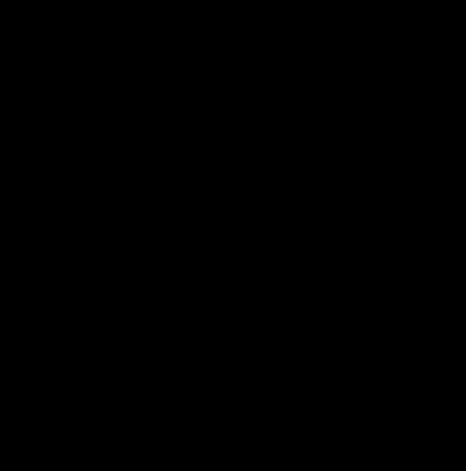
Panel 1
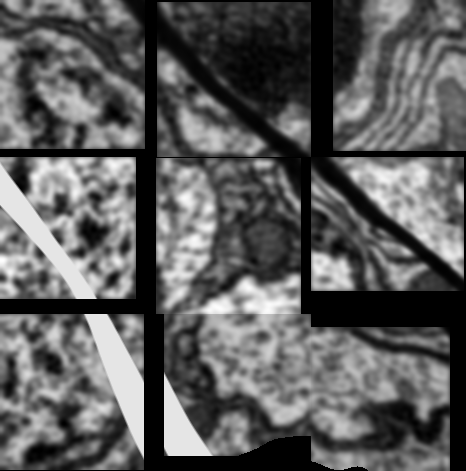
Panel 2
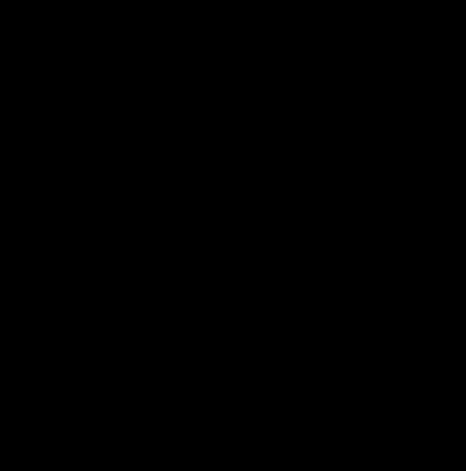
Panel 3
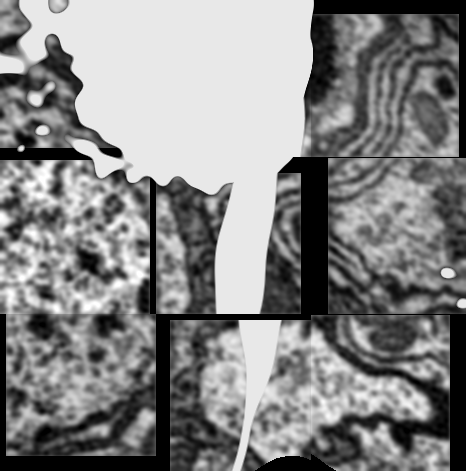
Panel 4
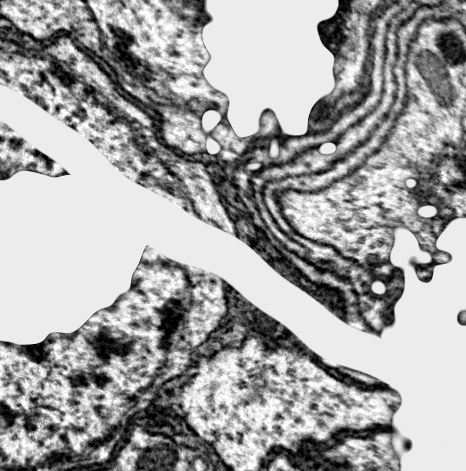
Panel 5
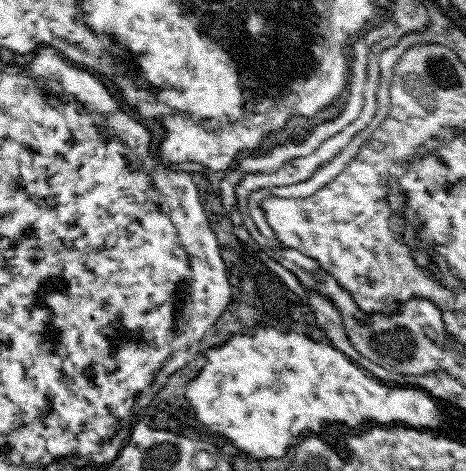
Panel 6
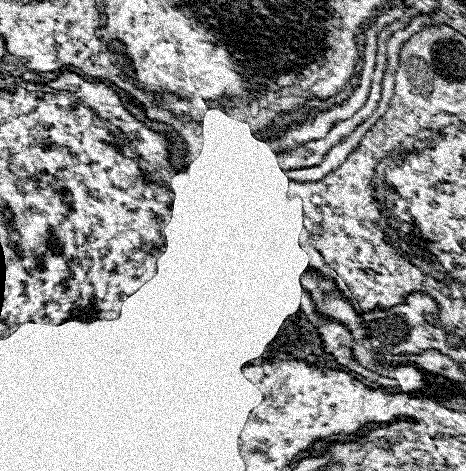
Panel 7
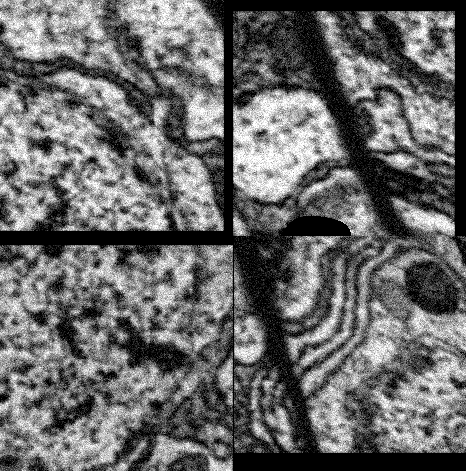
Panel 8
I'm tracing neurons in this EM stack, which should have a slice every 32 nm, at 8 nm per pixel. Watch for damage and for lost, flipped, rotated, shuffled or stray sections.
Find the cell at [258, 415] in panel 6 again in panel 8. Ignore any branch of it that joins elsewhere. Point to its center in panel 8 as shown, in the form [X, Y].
[267, 143]

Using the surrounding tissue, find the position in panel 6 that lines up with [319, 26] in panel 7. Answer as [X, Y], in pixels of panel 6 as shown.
[305, 36]

